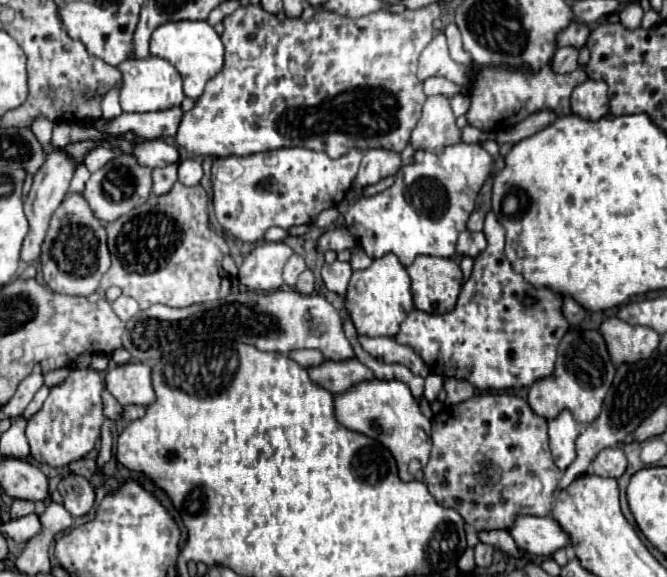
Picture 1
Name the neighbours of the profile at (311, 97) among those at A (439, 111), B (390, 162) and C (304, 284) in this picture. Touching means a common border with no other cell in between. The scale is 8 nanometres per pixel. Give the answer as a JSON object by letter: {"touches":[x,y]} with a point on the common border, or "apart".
{"A":{"touches":[418,120]},"B":{"touches":[382,149]},"C":"apart"}

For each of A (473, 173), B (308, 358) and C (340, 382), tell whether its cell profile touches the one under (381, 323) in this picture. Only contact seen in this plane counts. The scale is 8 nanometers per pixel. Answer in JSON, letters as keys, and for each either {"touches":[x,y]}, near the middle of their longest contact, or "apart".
{"A":{"touches":[394,255]},"B":"apart","C":"apart"}

